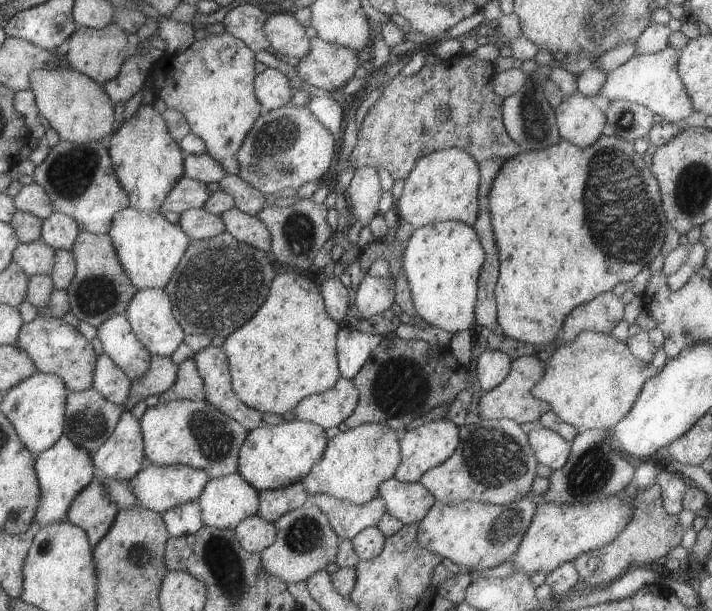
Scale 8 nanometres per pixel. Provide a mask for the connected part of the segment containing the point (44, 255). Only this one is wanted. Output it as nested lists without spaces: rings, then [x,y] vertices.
[[[40,238],[28,243],[18,243],[12,250],[12,260],[28,276],[49,275],[54,261],[54,248]]]

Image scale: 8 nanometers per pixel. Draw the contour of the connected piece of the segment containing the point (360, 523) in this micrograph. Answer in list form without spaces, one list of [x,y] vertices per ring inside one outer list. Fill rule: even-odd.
[[[325,493],[312,494],[308,502],[318,506],[325,514],[330,527],[341,541],[351,540],[364,528],[375,527],[386,511],[384,502],[378,494],[362,505],[354,505]]]

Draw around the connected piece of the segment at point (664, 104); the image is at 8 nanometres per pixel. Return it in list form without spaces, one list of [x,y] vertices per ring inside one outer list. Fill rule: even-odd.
[[[668,44],[656,53],[633,55],[627,62],[606,74],[606,81],[597,95],[607,98],[608,101],[625,99],[636,102],[660,116],[663,121],[676,123],[684,120],[694,108],[678,73],[678,54]]]

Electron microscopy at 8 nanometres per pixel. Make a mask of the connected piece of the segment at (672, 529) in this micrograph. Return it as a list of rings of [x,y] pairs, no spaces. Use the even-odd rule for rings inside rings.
[[[655,483],[645,490],[637,489],[632,504],[632,517],[623,530],[609,544],[577,555],[574,561],[578,578],[594,588],[607,586],[617,580],[629,565],[649,566],[654,560],[680,545],[684,528],[677,515],[667,514],[662,505],[660,486]]]

